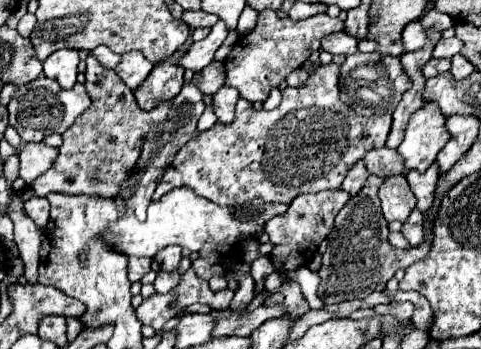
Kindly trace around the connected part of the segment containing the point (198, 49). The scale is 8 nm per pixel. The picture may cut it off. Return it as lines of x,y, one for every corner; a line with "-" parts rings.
217,21
217,23
211,27
211,33
209,33
203,41
193,43
193,45
189,47
189,51
179,59
179,65
181,65
183,69
193,71
193,73
201,71
203,67
207,67
207,65
213,61
213,55
215,55
215,51
223,45
225,37
227,37
227,27
225,27
223,21

